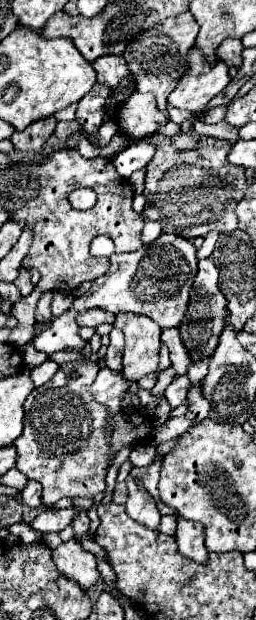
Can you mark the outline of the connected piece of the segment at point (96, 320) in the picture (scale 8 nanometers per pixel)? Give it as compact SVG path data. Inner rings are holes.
M94 309L94 311L84 311L82 315L78 315L76 321L80 325L86 325L86 327L98 327L102 323L112 323L114 321L114 315L110 315L110 311Z

